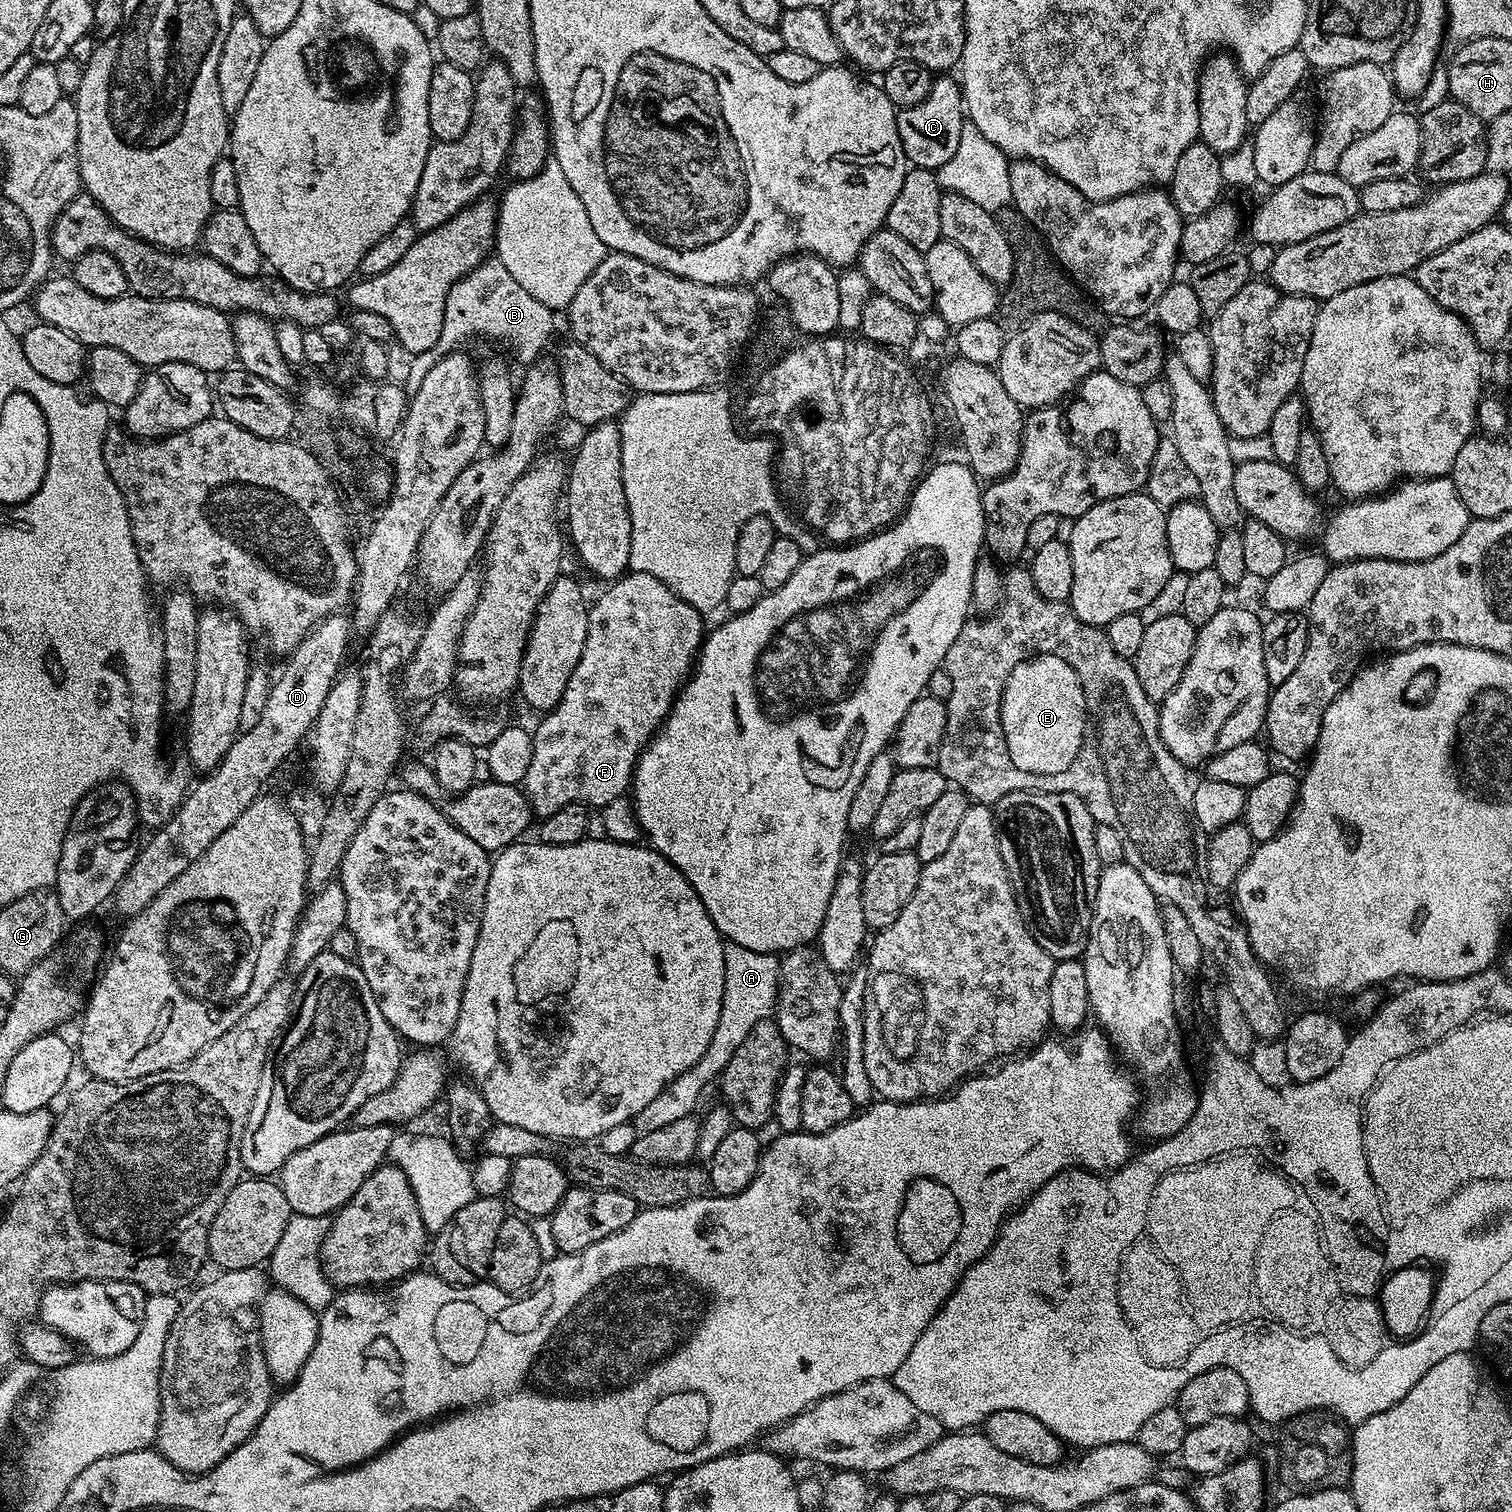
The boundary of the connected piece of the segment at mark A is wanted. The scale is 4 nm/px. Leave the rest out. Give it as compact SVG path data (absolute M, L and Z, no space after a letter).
M731 942L725 943L724 957L726 958L726 978L722 990L722 1014L718 1014L718 1026L714 1026L714 1038L710 1038L710 1046L706 1046L706 1054L702 1054L702 1058L698 1058L698 1062L694 1062L694 1066L690 1066L690 1070L678 1074L678 1078L674 1078L674 1082L666 1085L662 1094L658 1094L658 1098L654 1098L654 1102L650 1102L645 1108L638 1110L634 1121L637 1133L659 1130L661 1126L678 1122L678 1118L693 1115L697 1111L695 1108L696 1103L700 1100L700 1095L711 1084L713 1087L714 1082L719 1081L721 1074L724 1073L730 1062L730 1058L734 1058L734 1050L738 1050L738 1046L742 1046L742 1041L746 1039L746 1034L750 1034L750 1029L753 1026L758 1026L758 1022L773 1019L776 1011L776 995L778 994L779 959L773 953L746 950L746 946L738 946Z

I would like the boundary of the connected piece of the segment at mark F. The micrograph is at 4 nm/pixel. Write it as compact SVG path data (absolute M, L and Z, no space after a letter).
M629 571L627 574L611 581L608 588L595 601L591 601L588 610L588 629L586 630L586 647L582 650L582 658L578 658L578 666L574 666L574 674L570 674L570 682L566 682L566 690L562 694L562 702L554 706L550 712L543 713L541 722L532 732L532 745L534 746L534 758L530 758L530 770L526 770L526 778L522 785L533 813L543 818L550 814L558 814L562 806L582 804L592 810L600 810L604 805L614 799L623 797L631 789L632 774L636 771L636 761L640 759L641 752L648 747L648 741L656 735L661 724L668 717L668 711L672 703L680 694L686 681L694 671L700 654L700 645L703 644L706 635L704 628L705 617L694 606L690 606L674 590L667 588L654 574L642 574Z

